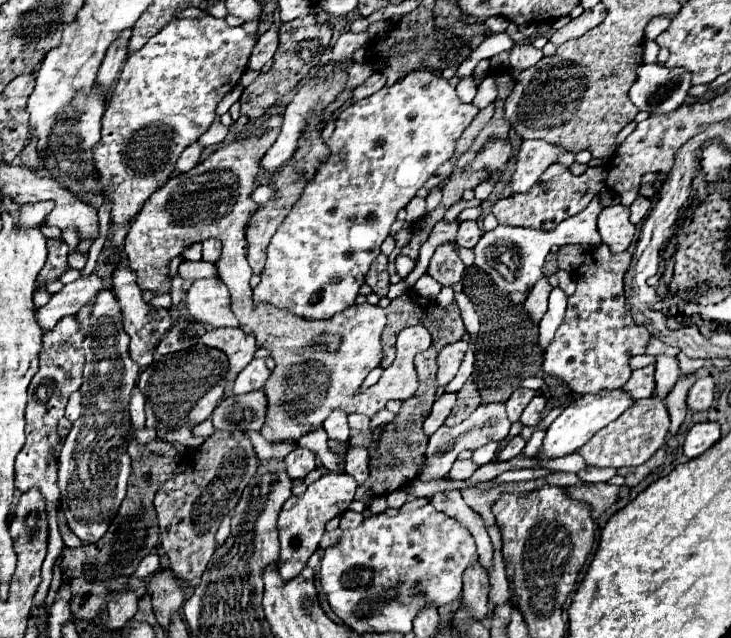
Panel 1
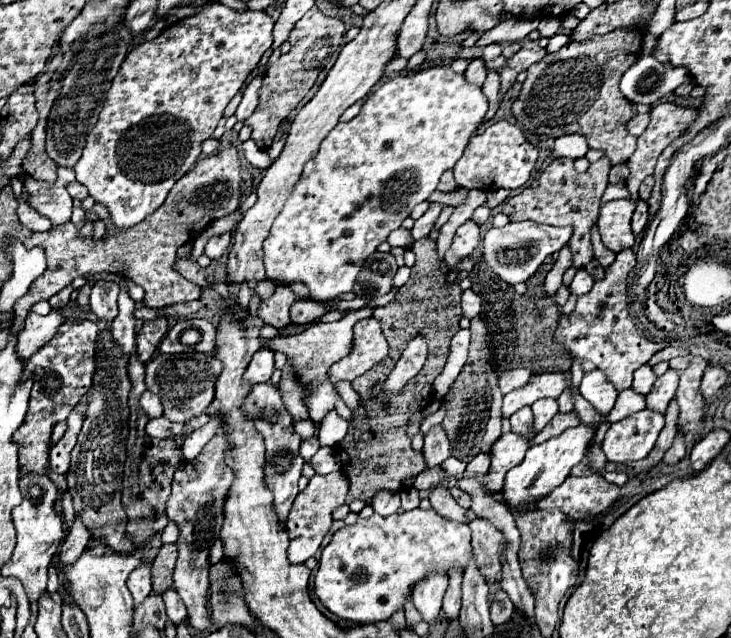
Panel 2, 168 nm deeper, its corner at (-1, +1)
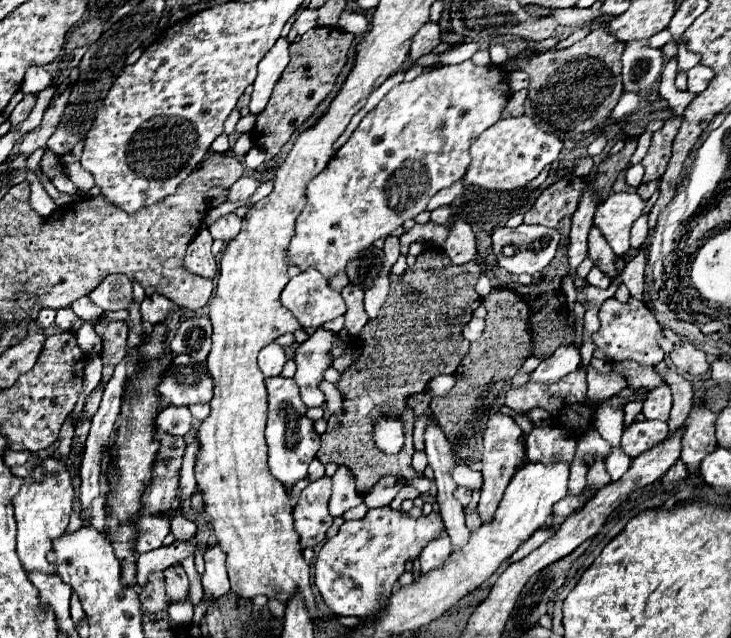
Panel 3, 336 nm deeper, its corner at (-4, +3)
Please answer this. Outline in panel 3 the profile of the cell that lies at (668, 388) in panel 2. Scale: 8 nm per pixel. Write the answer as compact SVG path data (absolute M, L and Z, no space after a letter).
M662 383L648 393L644 407L642 407L642 413L646 419L668 421L670 409L672 409L672 391L670 391L668 383Z

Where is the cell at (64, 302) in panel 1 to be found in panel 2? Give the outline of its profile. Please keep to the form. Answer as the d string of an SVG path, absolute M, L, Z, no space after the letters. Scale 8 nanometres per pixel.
M53 309L49 315L29 313L25 319L25 329L17 335L17 355L23 361L27 361L43 345L47 345L51 341L51 337L57 333L61 323L63 323L61 309Z

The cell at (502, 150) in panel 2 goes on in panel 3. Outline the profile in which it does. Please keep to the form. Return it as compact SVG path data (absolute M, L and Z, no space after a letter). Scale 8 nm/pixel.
M522 115L500 119L470 145L472 161L462 181L490 191L520 189L528 181L538 177L538 173L558 157L562 147L562 141L556 139L553 132L539 127L532 117Z

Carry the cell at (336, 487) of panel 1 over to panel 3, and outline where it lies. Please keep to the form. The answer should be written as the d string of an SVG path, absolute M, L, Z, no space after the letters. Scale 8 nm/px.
M326 475L302 489L302 495L298 497L298 503L292 511L302 549L316 547L326 539L326 531L332 525L332 515L328 513L330 495L332 479Z

